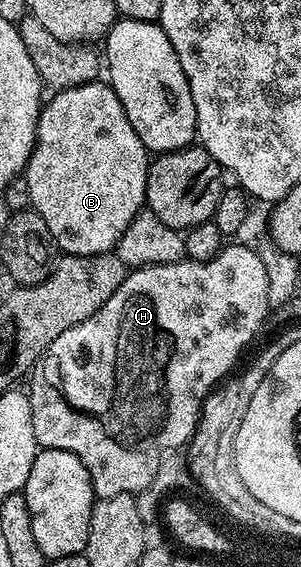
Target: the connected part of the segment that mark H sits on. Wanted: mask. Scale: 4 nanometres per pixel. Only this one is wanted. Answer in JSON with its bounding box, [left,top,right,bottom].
[30,243,269,497]

